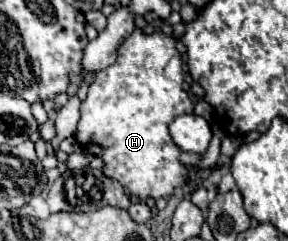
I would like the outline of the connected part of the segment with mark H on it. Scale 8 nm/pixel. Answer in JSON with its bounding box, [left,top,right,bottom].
[76,28,194,200]

